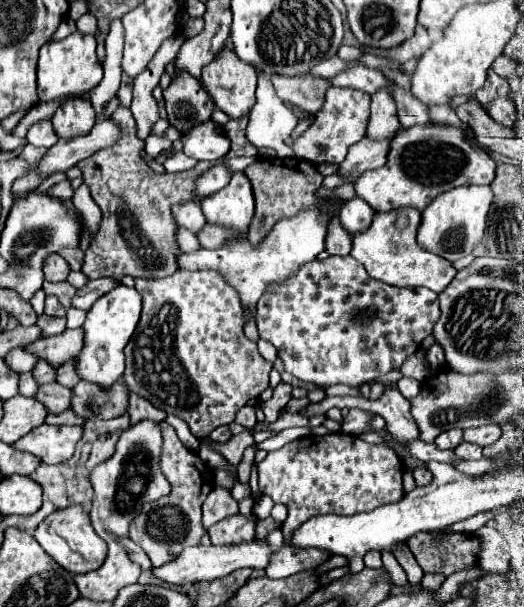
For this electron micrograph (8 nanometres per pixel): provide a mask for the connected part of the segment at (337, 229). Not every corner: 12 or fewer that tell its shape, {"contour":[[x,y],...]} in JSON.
{"contour":[[340,220],[330,224],[326,250],[340,256],[350,254],[352,236]]}

